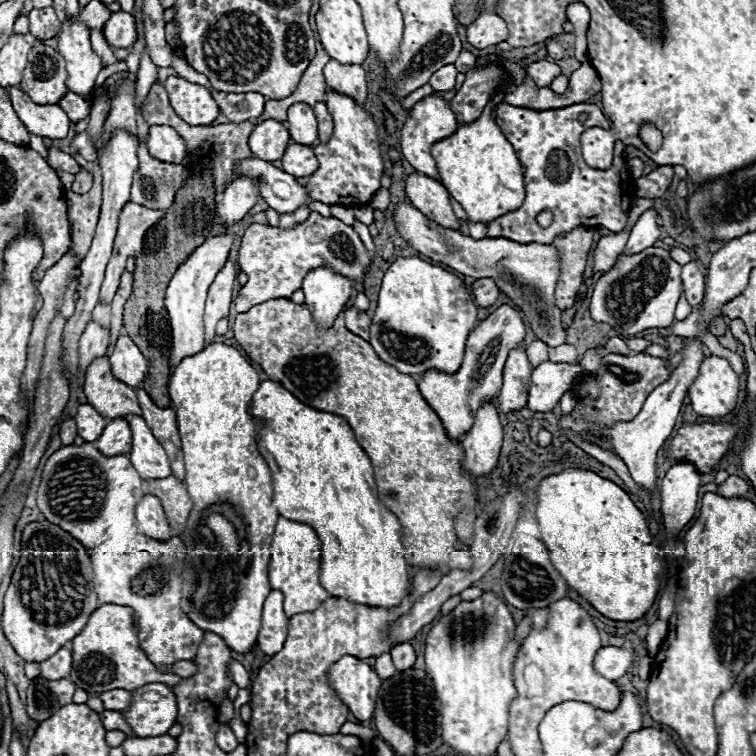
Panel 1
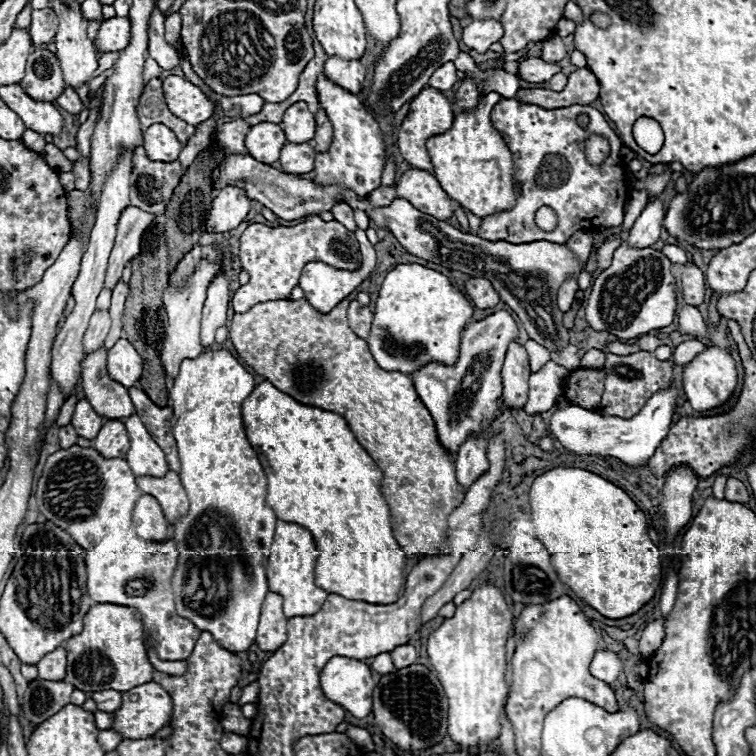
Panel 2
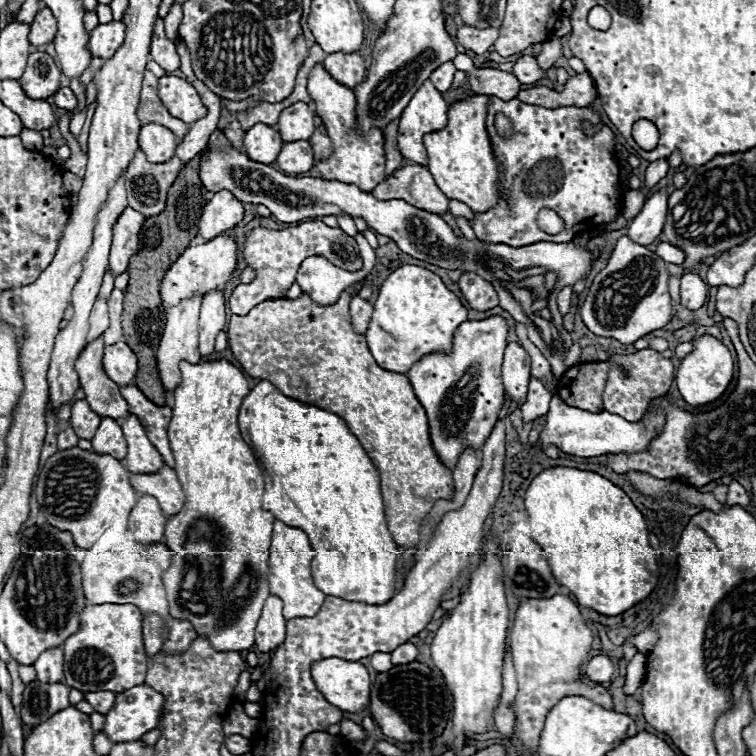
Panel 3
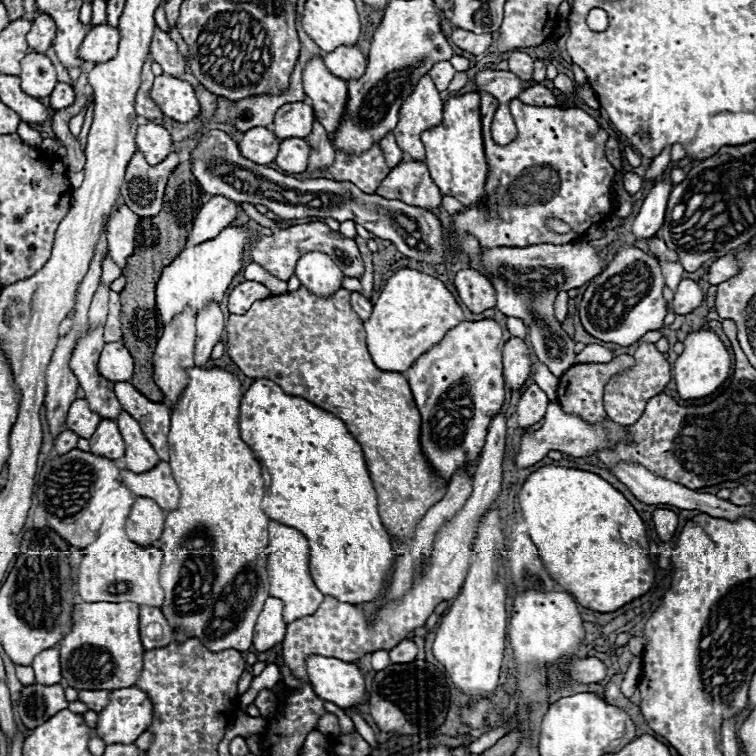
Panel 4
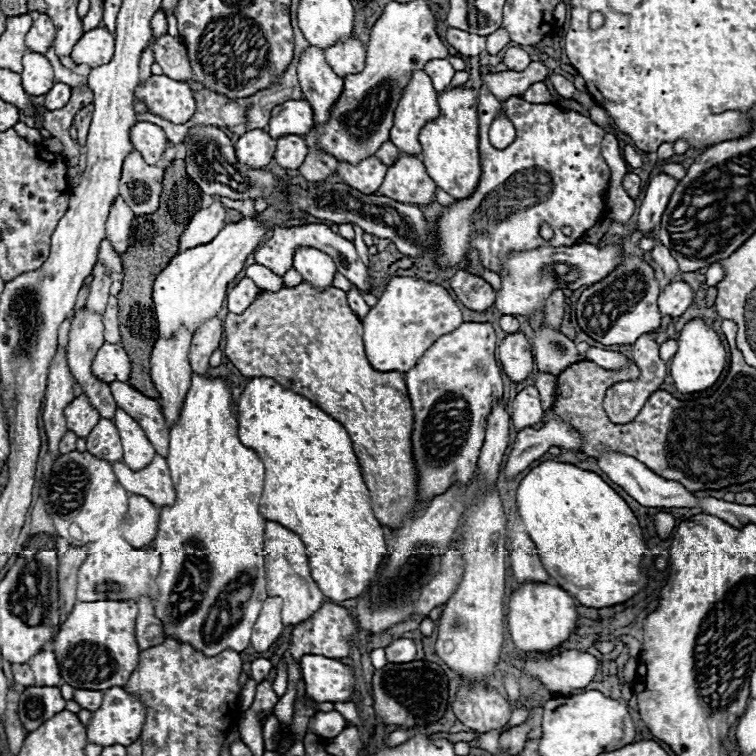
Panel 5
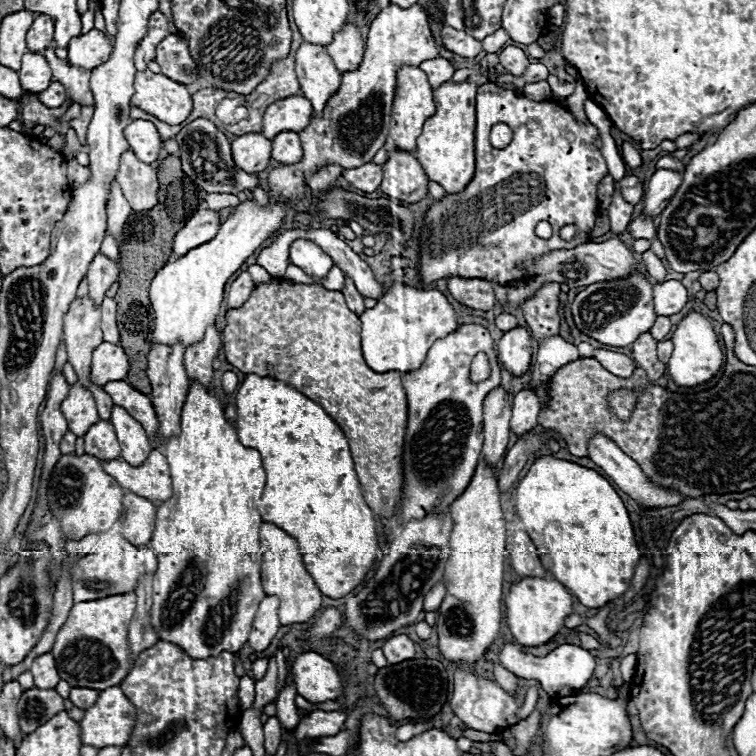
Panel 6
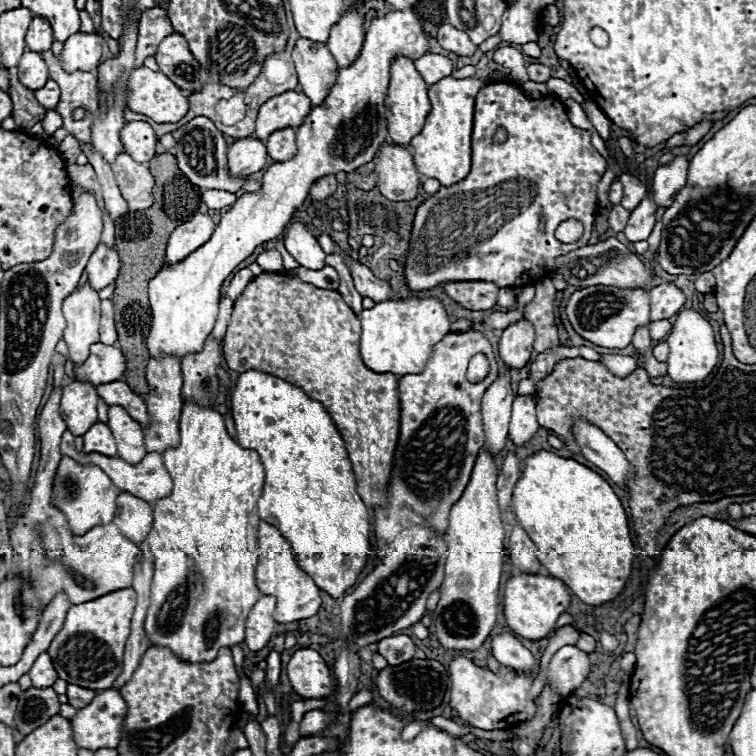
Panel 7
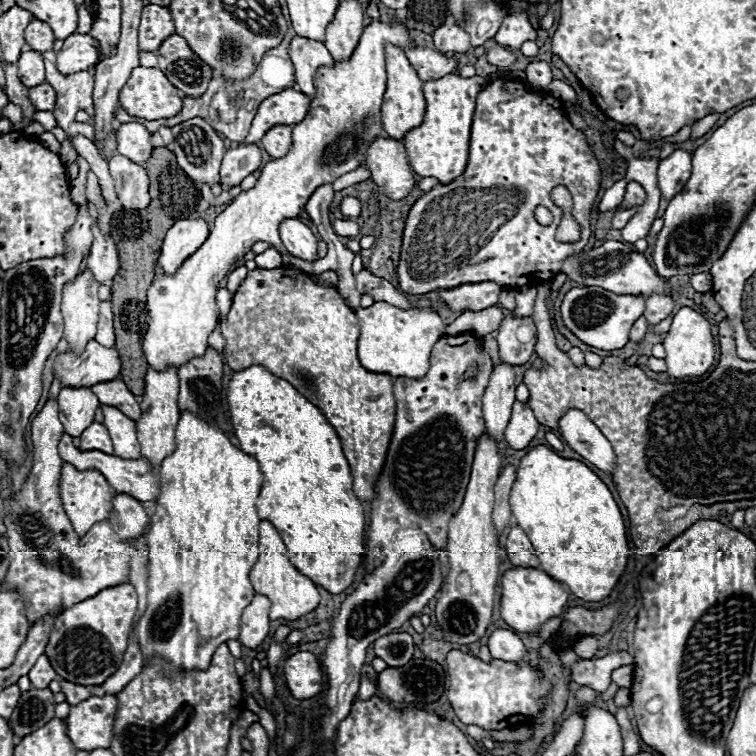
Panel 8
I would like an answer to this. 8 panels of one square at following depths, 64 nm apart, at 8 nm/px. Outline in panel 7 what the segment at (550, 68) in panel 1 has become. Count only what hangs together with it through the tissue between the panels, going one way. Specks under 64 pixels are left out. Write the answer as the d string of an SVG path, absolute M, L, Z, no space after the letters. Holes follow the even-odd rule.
M512 46L496 48L494 62L498 62L504 68L510 68L518 82L526 82L528 80L526 60L524 60L524 54L518 48L512 48Z

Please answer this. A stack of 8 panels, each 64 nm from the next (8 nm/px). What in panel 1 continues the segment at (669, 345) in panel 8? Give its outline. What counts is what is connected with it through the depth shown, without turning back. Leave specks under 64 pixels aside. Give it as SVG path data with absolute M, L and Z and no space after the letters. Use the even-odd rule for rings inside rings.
M708 356L700 364L700 374L688 390L692 408L700 416L722 420L736 406L740 392L738 374L732 370L728 360Z

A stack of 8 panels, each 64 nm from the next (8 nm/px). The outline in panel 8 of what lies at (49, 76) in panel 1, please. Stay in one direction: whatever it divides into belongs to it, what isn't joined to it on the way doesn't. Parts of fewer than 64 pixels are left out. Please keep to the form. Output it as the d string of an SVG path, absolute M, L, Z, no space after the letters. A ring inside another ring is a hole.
M32 50L22 52L22 56L18 60L18 76L28 88L34 88L34 86L42 84L44 82L42 54L40 52L32 52Z

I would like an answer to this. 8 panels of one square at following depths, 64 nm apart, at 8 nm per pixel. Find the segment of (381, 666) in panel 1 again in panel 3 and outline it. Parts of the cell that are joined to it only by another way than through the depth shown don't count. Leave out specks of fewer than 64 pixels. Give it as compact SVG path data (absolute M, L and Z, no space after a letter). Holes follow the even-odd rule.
M376 652L372 656L372 666L376 672L388 672L392 668L392 662L390 662L390 654L388 652Z

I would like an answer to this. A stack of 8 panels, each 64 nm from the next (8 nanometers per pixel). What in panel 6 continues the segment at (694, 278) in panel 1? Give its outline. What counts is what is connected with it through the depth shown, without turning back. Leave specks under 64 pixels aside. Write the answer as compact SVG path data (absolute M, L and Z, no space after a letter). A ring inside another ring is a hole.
M678 280L654 286L654 310L658 316L678 314L688 302L688 290Z

